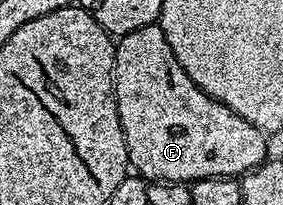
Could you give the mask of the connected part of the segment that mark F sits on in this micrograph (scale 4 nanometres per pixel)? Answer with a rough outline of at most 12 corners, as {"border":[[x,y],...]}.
{"border":[[161,26],[114,47],[130,166],[234,178],[267,135],[180,68]]}

